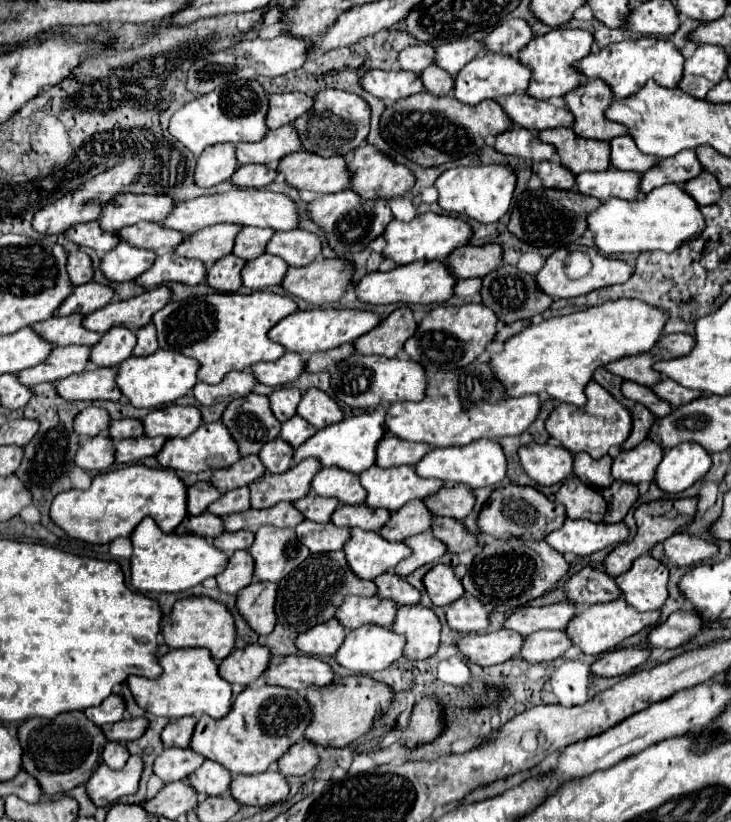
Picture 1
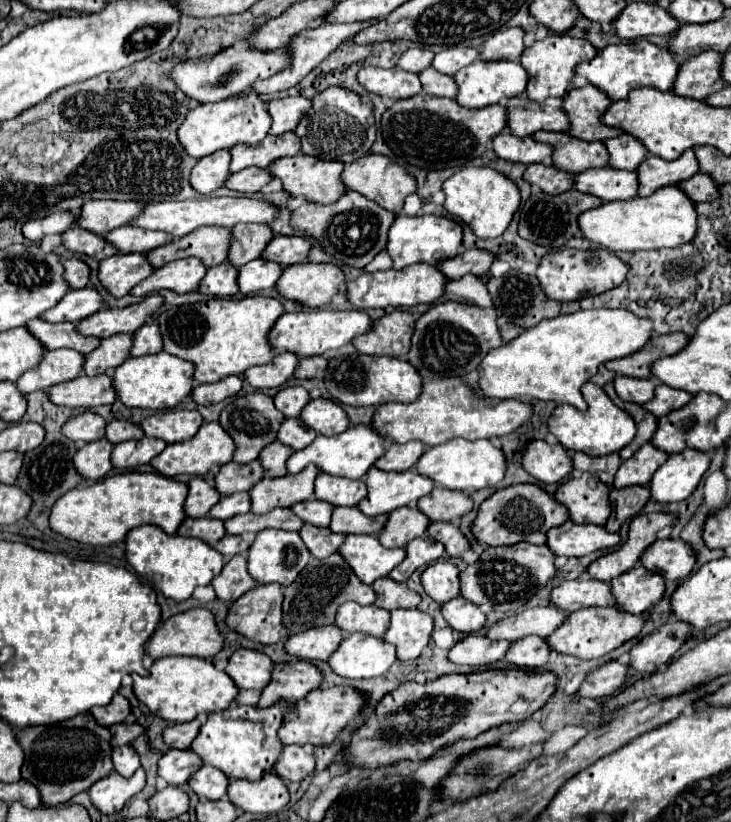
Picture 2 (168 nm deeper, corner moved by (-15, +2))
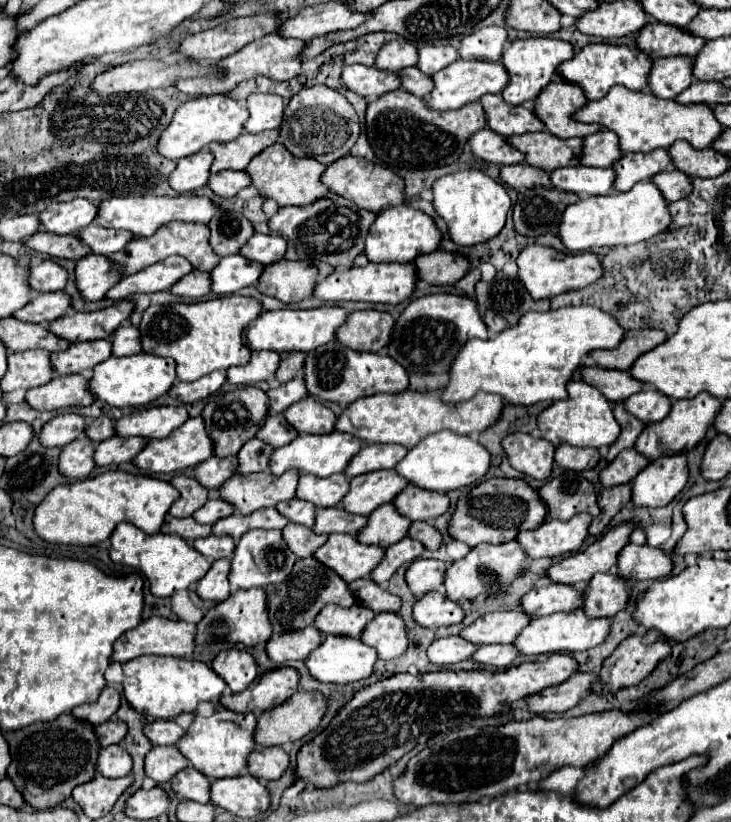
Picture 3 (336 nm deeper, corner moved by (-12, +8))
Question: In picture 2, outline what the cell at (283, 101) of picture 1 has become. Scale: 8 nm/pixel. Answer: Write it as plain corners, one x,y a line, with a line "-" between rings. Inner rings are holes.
288,96
268,102
268,112
272,114
270,134
284,134
296,130
300,118
312,108
312,100
304,96

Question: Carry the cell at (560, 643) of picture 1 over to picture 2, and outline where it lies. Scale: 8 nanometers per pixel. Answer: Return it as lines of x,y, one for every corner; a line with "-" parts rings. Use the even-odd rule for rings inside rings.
528,636
522,638
520,642
514,642
514,646
504,656
504,660
518,668
542,668
552,656
554,650
548,646
546,638

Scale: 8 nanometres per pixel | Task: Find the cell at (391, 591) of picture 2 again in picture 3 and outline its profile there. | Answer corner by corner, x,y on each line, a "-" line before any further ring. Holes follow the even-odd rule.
359,578
353,580
349,584
349,590
355,594
357,602
373,612
397,612
401,606
401,600
393,594
389,594
387,590
383,590
381,586
373,584
373,580
369,578

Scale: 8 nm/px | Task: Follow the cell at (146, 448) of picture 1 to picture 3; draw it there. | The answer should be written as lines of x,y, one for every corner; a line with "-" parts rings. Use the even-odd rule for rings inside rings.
113,436
105,442
101,442
97,448
95,448
95,464
97,466
109,466
109,464
121,464
121,462
129,462
133,460
145,446
147,440
141,440
139,436
135,438
119,438
119,436

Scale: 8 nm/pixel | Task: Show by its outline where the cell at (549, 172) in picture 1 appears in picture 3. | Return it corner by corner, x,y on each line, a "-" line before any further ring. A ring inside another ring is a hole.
515,164
515,166
503,166
499,172
501,180
511,186
513,190
521,190
521,188
537,188
537,186
545,186
551,188
549,184
549,174
541,172
539,168
533,168
529,164

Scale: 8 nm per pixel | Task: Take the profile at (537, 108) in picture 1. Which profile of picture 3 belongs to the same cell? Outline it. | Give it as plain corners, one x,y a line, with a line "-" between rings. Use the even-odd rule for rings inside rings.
501,94
483,96
481,104
487,116
487,126
499,136
509,138
513,134
545,130
545,124
537,126
537,116
533,116
533,110
529,106
505,104

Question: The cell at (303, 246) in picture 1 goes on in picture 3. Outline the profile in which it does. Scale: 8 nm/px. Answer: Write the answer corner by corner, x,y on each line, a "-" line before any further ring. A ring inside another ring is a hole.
253,234
249,242
239,250
239,254
251,262
259,262
267,266
267,264
279,262
285,256
285,250
287,250
287,244
281,236

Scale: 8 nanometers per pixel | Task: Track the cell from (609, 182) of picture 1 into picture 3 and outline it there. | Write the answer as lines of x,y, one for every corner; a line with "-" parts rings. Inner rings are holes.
573,166
573,168
557,168
549,174
551,184
563,192
575,192
583,196
597,196
609,194
613,186
613,168
587,168
587,166

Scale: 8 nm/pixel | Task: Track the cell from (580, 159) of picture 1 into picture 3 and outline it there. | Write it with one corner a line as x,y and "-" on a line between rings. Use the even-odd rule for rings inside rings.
549,132
509,136
507,142
525,154
525,164
553,172
563,166
575,166
581,156
581,138
561,140

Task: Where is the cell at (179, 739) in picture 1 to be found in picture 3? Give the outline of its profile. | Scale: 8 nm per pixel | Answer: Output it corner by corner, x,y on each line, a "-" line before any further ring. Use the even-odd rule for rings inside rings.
155,720
145,724
143,734
151,740
151,744
177,744
177,740
185,734
185,730
175,720

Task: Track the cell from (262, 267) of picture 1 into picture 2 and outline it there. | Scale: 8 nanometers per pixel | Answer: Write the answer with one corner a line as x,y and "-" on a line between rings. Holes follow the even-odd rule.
256,258
238,268
238,286
240,294
252,294
260,290
274,288
282,276
284,266
266,258

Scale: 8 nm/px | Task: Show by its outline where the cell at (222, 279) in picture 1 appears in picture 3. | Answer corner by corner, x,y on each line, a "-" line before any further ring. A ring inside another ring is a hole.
191,270
187,276
177,280
171,288
171,294
187,300
199,300
201,296
209,294
209,272
197,272

